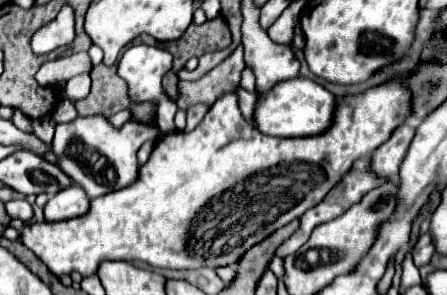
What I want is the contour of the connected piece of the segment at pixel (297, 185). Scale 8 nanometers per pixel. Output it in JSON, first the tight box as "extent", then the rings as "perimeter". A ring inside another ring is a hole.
{"extent":[21,84,409,278],"perimeter":[[[383,84],[371,88],[365,94],[339,98],[333,126],[323,136],[311,138],[273,138],[261,134],[247,124],[239,112],[239,100],[235,94],[223,94],[213,108],[205,114],[203,122],[187,134],[169,134],[155,144],[149,160],[139,168],[139,180],[131,188],[115,190],[99,196],[91,202],[87,214],[61,220],[61,222],[35,222],[25,224],[21,230],[21,244],[57,276],[71,276],[79,272],[83,278],[97,274],[99,264],[105,260],[145,262],[153,268],[191,270],[191,268],[221,268],[237,266],[239,256],[271,236],[271,232],[283,228],[295,218],[301,218],[305,210],[323,200],[327,192],[351,170],[351,164],[359,158],[369,158],[377,146],[381,146],[391,132],[405,122],[409,112],[409,92],[399,84]],[[245,182],[247,190],[231,190]]]}

